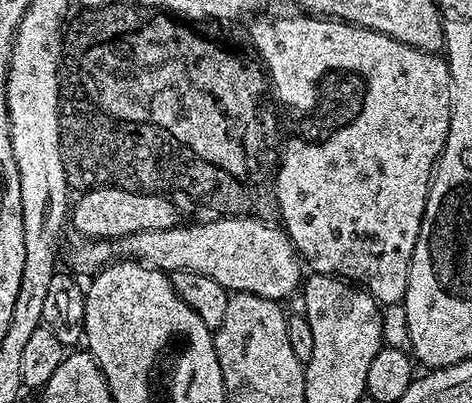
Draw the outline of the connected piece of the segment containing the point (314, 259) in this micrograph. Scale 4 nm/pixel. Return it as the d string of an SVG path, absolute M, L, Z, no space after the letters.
M261 20L253 28L253 36L256 36L256 43L261 45L261 51L272 64L273 72L277 77L278 91L281 97L293 104L291 122L299 120L301 112L299 108L307 108L313 104L315 88L339 88L339 100L365 100L365 110L361 118L353 118L351 124L345 128L329 128L331 142L319 140L309 142L307 138L287 134L283 140L283 151L279 156L279 169L275 181L275 201L281 207L281 220L291 242L296 246L298 253L306 265L313 267L314 273L322 276L339 276L370 292L376 298L378 304L400 304L405 299L407 290L407 278L411 270L411 258L415 250L415 242L419 238L421 220L425 216L425 207L429 197L429 184L433 181L433 174L437 167L437 159L447 142L449 123L451 122L451 74L449 73L449 62L444 55L424 52L418 48L407 46L403 42L395 42L395 38L387 38L387 34L379 34L375 30L360 28L354 24L339 21L337 24L317 23L314 20L281 20L278 24L269 24L268 20Z

